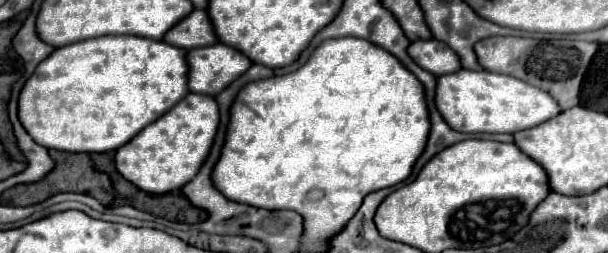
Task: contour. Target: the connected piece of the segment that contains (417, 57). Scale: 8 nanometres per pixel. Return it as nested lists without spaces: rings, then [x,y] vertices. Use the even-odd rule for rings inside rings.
[[[438,39],[414,41],[408,47],[408,53],[422,69],[426,69],[438,77],[444,73],[456,73],[462,69],[460,57]]]

